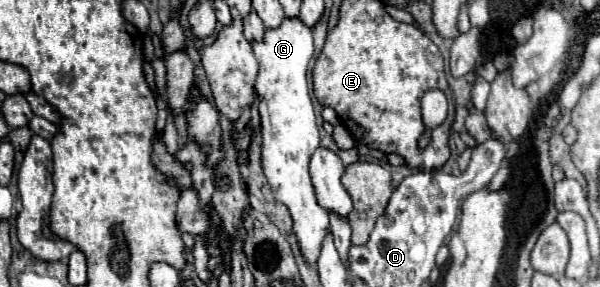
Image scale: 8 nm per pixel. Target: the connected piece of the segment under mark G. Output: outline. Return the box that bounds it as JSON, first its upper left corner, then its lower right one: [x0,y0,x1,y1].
[251,17,329,265]

